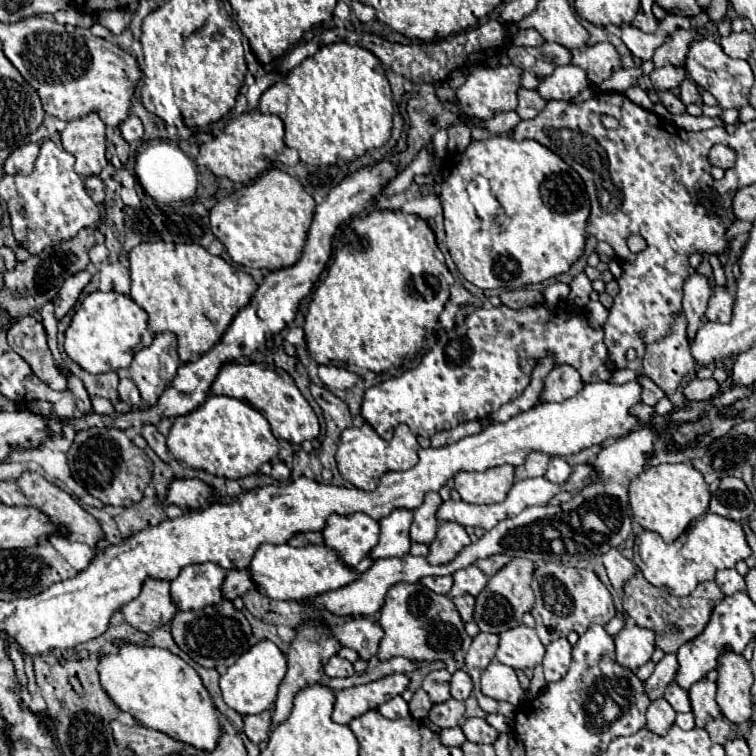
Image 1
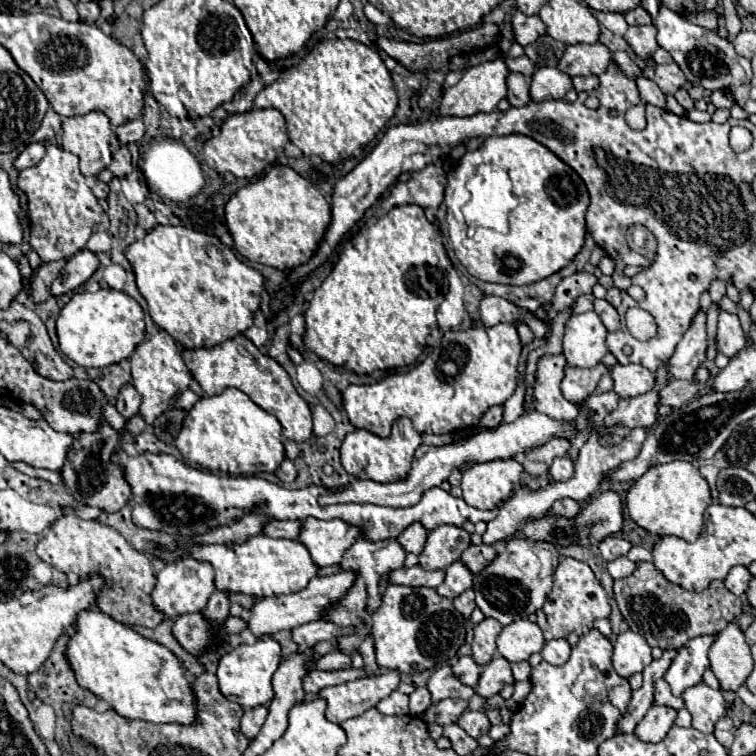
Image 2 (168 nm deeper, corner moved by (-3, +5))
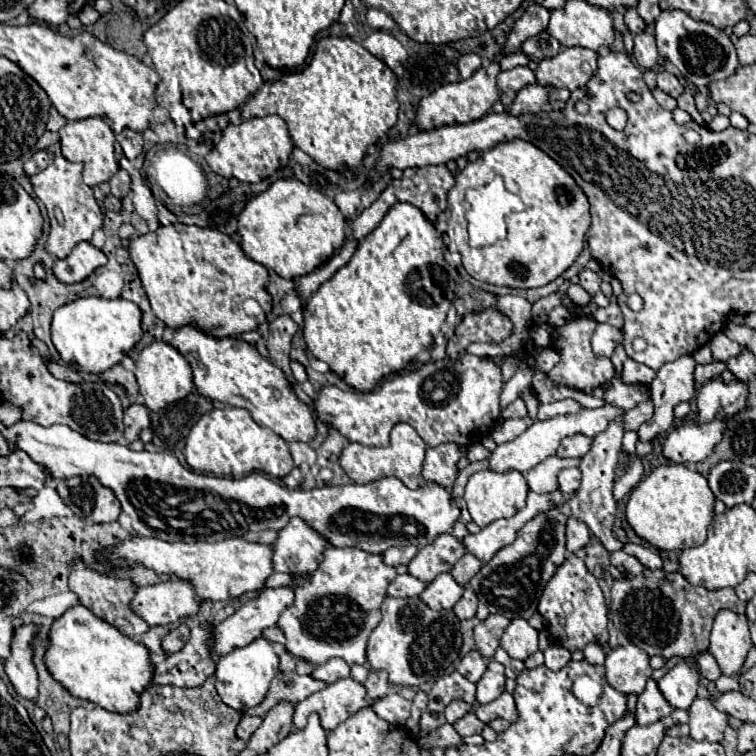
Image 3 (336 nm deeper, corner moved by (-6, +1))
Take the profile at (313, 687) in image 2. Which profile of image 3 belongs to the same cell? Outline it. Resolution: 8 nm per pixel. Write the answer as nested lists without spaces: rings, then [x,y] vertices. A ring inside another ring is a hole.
[[[279,672],[275,676],[275,680],[271,682],[267,698],[259,706],[249,708],[247,714],[265,716],[269,712],[269,708],[273,708],[279,700],[291,700],[291,702],[297,704],[297,702],[305,700],[307,696],[323,690],[325,686],[327,684],[323,680],[315,680],[313,676],[299,676],[297,672],[291,672],[291,674]]]

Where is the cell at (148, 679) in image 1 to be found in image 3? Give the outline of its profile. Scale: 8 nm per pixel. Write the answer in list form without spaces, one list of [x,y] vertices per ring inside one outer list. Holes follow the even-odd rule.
[[[81,604],[69,608],[59,620],[55,620],[51,628],[51,646],[45,654],[45,664],[53,674],[53,678],[59,680],[75,698],[89,700],[109,712],[119,712],[119,714],[135,712],[135,708],[139,708],[139,696],[147,688],[151,688],[151,676],[155,672],[149,650],[143,648],[143,644],[121,634],[113,624],[99,620],[89,608]]]

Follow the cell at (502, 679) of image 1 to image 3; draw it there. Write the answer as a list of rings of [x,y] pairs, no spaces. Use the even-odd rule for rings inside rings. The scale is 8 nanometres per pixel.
[[[489,660],[487,672],[477,682],[477,700],[481,704],[487,704],[487,702],[493,702],[495,698],[499,698],[503,692],[505,692],[503,666],[499,662],[495,662],[495,660]]]

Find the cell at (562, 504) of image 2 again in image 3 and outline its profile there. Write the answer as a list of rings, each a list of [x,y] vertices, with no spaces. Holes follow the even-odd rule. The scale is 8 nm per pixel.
[[[575,516],[567,518],[567,550],[579,550],[589,542],[591,534],[587,524],[583,524],[583,520],[575,520]]]

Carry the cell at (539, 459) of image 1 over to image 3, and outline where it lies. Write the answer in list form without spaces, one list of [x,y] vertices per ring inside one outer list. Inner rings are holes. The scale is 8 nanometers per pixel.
[[[575,434],[575,436],[567,436],[561,440],[557,456],[559,458],[581,458],[589,448],[591,448],[591,438],[583,434]]]

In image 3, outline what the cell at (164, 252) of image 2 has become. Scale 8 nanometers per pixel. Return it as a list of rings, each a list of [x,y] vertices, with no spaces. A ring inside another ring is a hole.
[[[181,222],[159,226],[155,232],[133,238],[129,244],[129,256],[139,272],[155,316],[163,320],[169,328],[193,324],[215,338],[239,338],[243,332],[255,330],[267,321],[265,310],[269,310],[271,306],[271,294],[267,292],[267,268],[247,258],[241,246],[219,230],[187,226]]]

